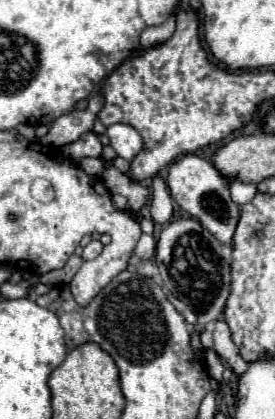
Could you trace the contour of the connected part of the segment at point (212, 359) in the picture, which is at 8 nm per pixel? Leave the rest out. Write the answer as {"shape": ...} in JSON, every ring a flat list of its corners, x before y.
{"shape":[[208,349,206,353,206,367,208,367,208,373,212,379,216,379,218,383,222,383,222,363,218,359,218,355,214,351]]}

